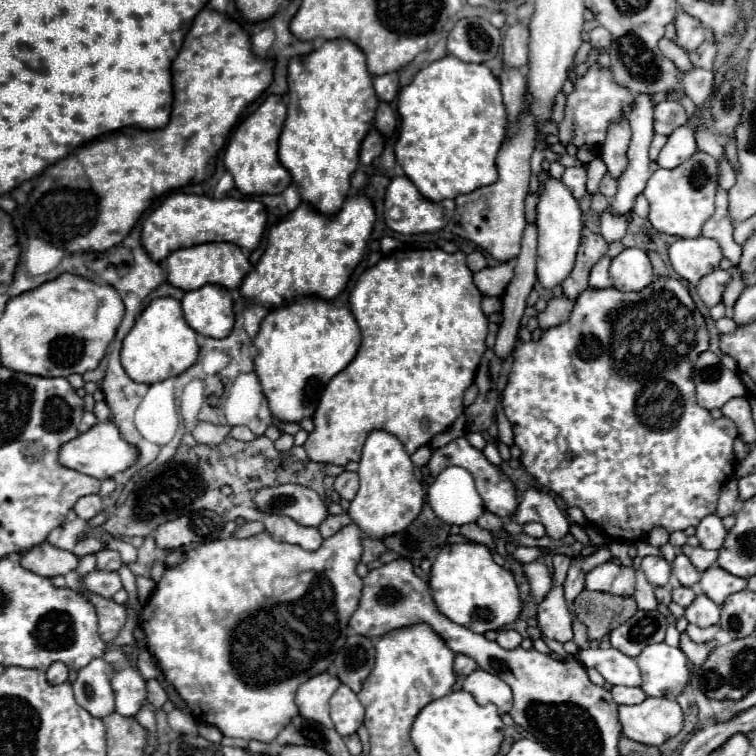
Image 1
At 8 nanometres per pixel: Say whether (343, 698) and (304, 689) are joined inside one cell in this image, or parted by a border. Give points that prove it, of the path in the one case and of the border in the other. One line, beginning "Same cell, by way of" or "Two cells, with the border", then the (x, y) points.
Two cells, with the border (334, 727), (330, 717), (329, 702), (335, 690), (342, 683)

